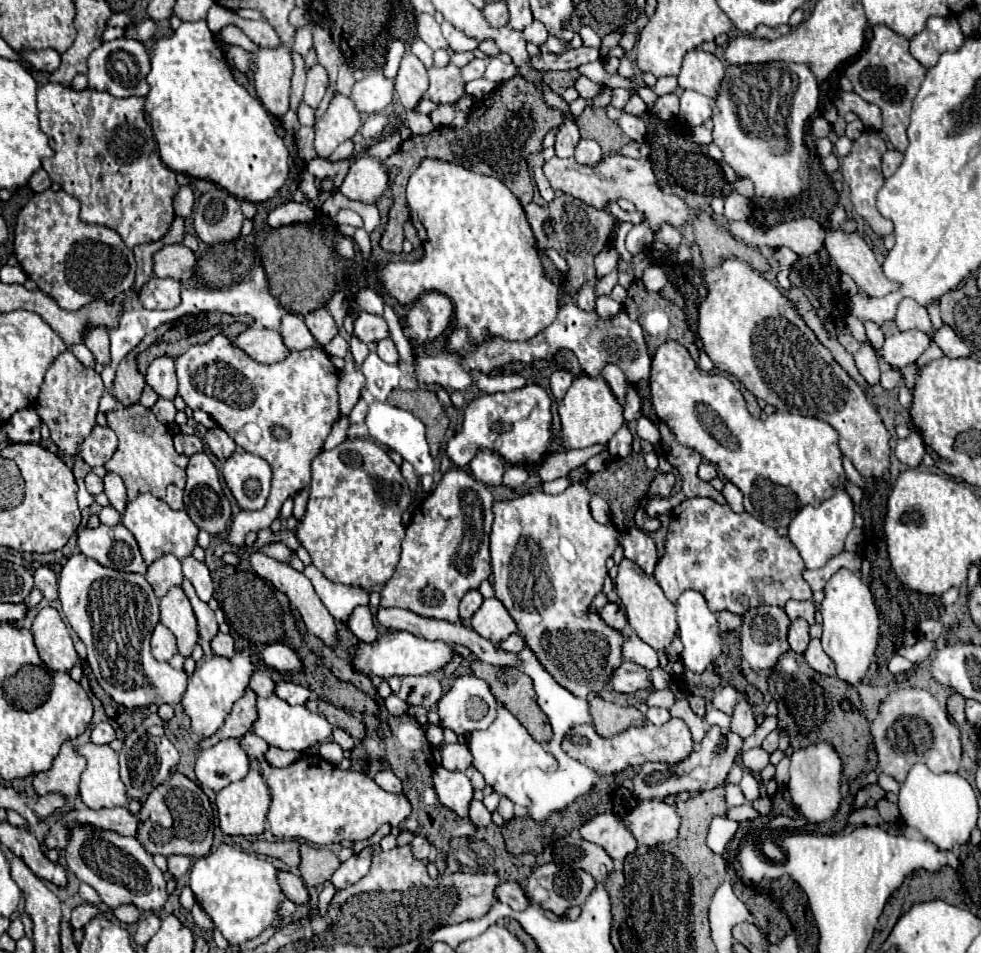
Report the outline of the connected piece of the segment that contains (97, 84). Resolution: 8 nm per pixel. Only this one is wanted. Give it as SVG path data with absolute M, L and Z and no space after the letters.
M118 38L114 42L104 42L100 48L96 48L88 58L88 88L110 92L116 98L128 98L128 96L146 96L148 94L148 52L142 42L130 40L130 38Z

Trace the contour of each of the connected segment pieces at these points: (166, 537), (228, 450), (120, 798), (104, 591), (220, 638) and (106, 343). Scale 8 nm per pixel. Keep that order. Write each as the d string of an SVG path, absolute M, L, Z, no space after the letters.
M150 492L138 494L136 500L126 504L122 524L134 534L146 564L152 564L164 554L174 554L178 560L182 560L190 556L198 544L198 526L190 520L190 516L184 510L172 510L164 500L152 496Z
M220 426L210 428L210 430L206 432L206 436L204 436L204 442L206 442L206 446L210 448L210 452L212 452L220 462L228 460L228 458L232 456L232 452L236 450L236 442L234 442Z
M86 742L84 746L80 746L78 754L88 760L80 782L82 802L92 810L128 806L130 798L118 774L118 754L108 744L98 746L94 742Z
M72 554L62 566L58 592L62 612L86 644L88 664L104 692L126 708L180 702L188 682L186 672L174 670L168 662L156 662L150 654L150 636L160 614L158 598L142 574L110 570L84 554Z
M218 632L216 638L212 640L212 650L216 656L224 656L224 658L232 658L234 656L234 640L230 634L222 634Z
M92 328L84 336L84 344L92 350L96 362L106 366L110 362L110 338L104 328Z

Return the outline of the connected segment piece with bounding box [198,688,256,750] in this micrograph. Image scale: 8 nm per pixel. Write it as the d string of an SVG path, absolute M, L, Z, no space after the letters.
M246 688L244 696L234 704L234 708L228 714L228 718L224 720L222 728L212 738L200 740L198 748L204 750L204 748L214 746L216 742L220 742L224 738L240 738L242 734L246 734L252 728L254 720L256 720L256 694L252 688Z

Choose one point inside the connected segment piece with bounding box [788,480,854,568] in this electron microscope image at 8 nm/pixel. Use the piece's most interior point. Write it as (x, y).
(819, 533)

